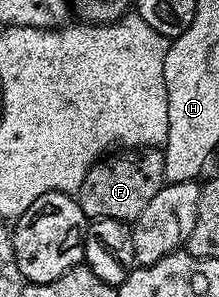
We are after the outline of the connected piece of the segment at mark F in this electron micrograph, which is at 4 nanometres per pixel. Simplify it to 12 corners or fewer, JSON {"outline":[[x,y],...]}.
{"outline":[[161,148],[95,161],[76,200],[133,223],[165,181]]}

